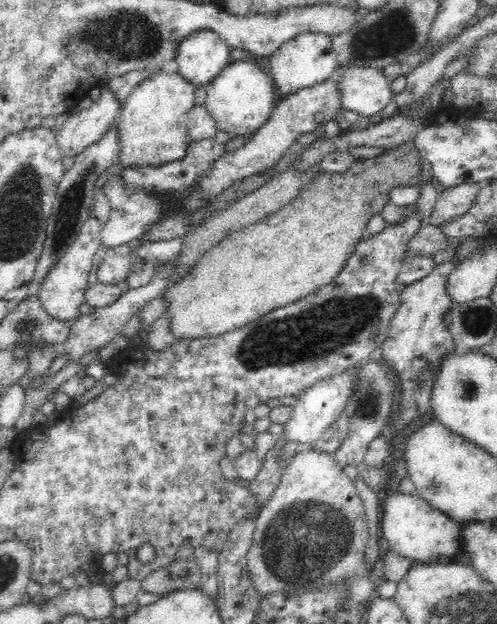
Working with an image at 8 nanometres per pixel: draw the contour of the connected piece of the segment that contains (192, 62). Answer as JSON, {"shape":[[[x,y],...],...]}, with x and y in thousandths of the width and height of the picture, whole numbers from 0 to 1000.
{"shape":[[[394,48],[362,64],[354,77],[356,114],[394,139],[416,136],[463,101],[461,75],[429,48]]]}

